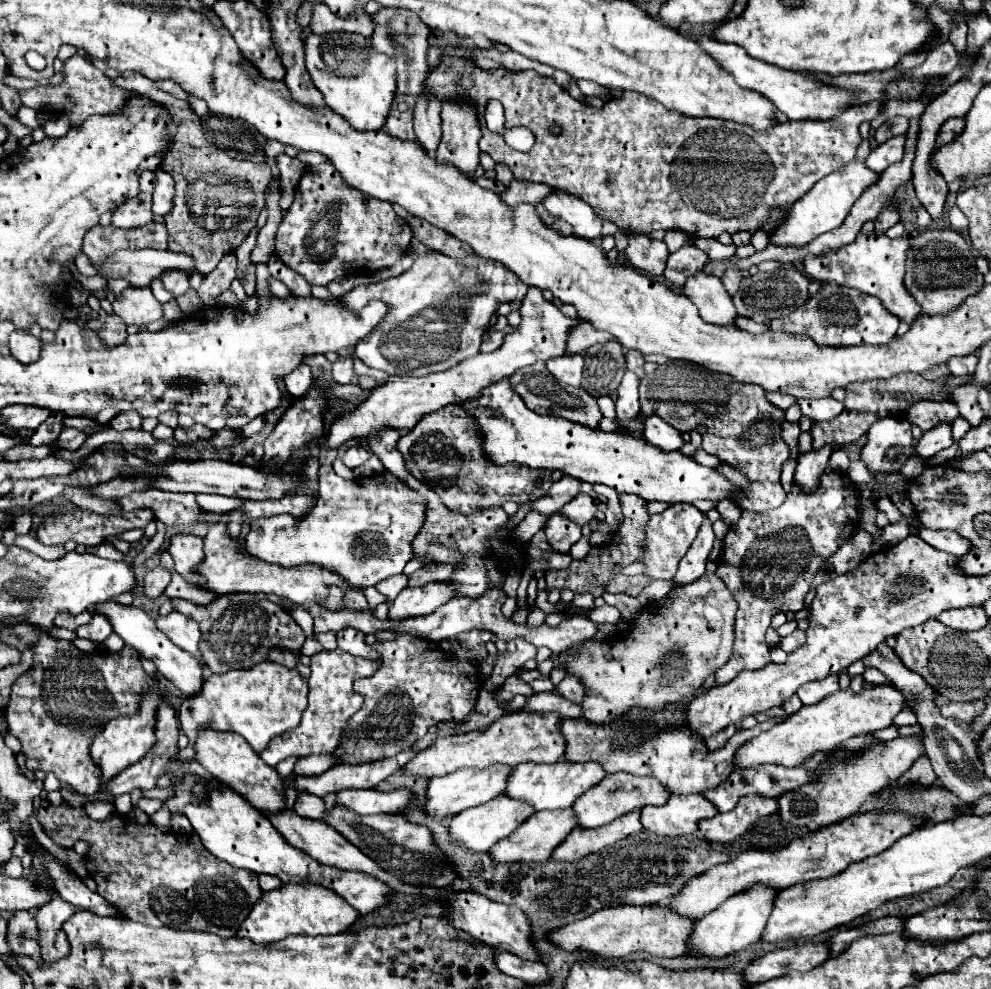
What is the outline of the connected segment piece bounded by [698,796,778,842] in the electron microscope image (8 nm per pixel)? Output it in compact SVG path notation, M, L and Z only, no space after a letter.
M744 796L738 800L736 808L726 814L716 814L698 822L700 834L708 842L732 842L748 831L762 816L776 812L776 798L762 796Z

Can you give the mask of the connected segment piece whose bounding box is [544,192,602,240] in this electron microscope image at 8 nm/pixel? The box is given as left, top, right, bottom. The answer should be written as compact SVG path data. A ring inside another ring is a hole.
M554 192L554 196L548 196L544 200L544 206L546 206L546 210L550 210L550 214L572 224L576 236L582 236L586 240L600 238L602 222L594 214L590 204L578 200L576 196L570 196L564 192Z

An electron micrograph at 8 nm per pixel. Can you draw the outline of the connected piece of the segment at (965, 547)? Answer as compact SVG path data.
M916 520L916 534L928 542L930 546L934 546L936 550L944 550L948 554L954 554L954 556L962 556L964 552L970 550L970 542L962 536L958 536L958 532L952 532L952 530L928 530L924 528L918 520Z

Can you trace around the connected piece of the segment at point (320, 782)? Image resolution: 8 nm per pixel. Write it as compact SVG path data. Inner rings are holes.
M414 747L394 758L384 758L368 764L358 764L358 766L348 766L348 764L338 764L332 766L330 770L310 776L310 778L296 778L294 786L286 788L286 806L292 808L298 792L310 792L316 796L326 796L328 792L340 792L346 788L374 788L378 782L386 780L390 774L398 772L404 764L407 764L416 755Z

